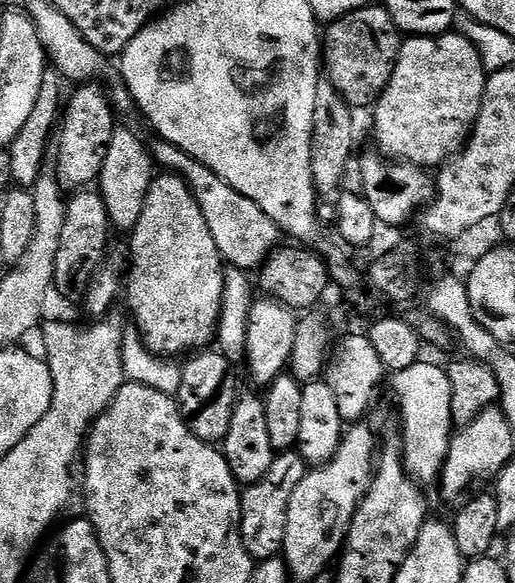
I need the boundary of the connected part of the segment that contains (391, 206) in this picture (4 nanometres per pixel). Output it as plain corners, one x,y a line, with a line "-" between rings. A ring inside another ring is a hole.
379,152
371,153
360,158
359,193
363,194
364,199
370,204
370,212
374,212
381,227
404,226
435,197
436,185
433,175
423,166
385,158

